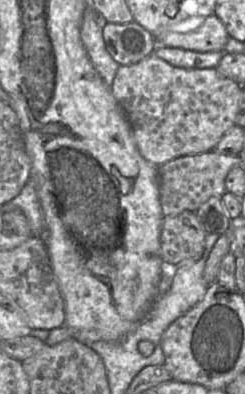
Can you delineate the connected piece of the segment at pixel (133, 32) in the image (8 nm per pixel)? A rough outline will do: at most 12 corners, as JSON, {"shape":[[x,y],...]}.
{"shape":[[136,21],[106,23],[105,47],[119,65],[157,48]]}

